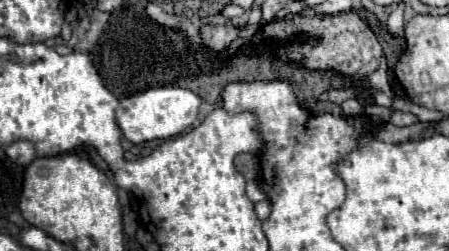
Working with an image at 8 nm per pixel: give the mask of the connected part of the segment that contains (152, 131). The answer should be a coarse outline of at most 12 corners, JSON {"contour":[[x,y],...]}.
{"contour":[[183,87],[122,98],[117,125],[139,145],[197,121],[201,99]]}

